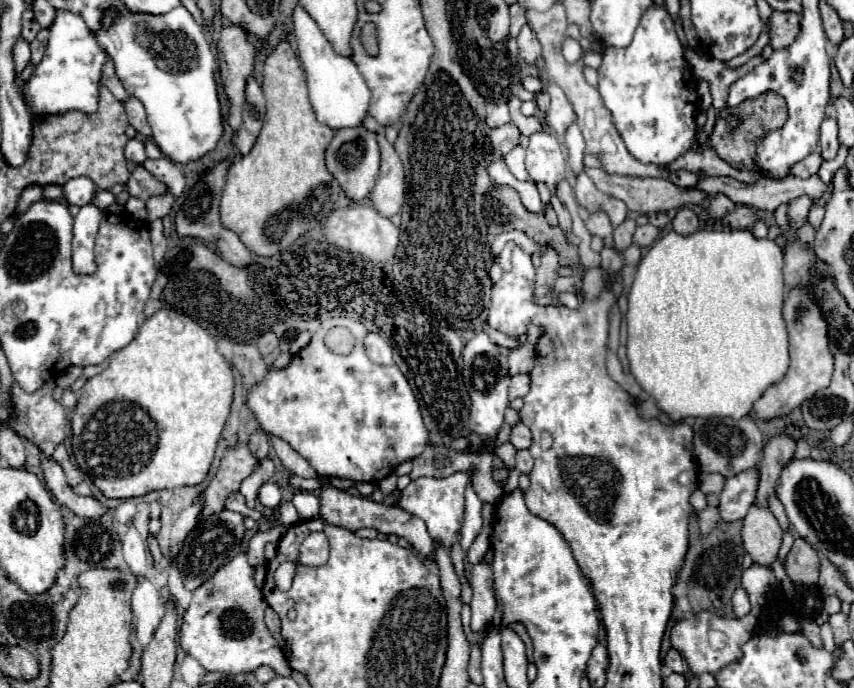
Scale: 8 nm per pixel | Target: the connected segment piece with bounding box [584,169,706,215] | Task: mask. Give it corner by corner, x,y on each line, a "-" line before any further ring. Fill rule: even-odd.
584,169
584,173
596,183
596,187
616,199
622,199
628,209
636,213
656,213
656,211
670,211
680,205
702,205
706,201
704,193
694,191
694,189
682,189
672,185
666,179
652,179
652,177
624,177
624,175
608,175
602,169

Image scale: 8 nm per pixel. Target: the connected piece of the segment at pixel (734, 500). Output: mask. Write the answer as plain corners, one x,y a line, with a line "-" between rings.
756,469
726,479
718,505
720,519
726,523
742,519
748,513
748,507
754,503
754,495
756,495

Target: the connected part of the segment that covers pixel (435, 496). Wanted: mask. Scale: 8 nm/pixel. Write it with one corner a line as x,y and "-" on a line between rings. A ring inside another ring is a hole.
458,471
448,477
420,477
416,481
410,481
410,485
402,491
400,509
406,513
422,519
428,527
428,533
434,539
440,539
446,547
450,547
460,537
462,527
462,515
464,515
464,489
466,489
466,473

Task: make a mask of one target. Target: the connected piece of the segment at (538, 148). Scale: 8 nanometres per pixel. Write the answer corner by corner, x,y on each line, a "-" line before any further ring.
542,131
530,135
526,152
526,171
532,181
546,183
550,193
556,193
558,183
566,179
566,159
554,133

